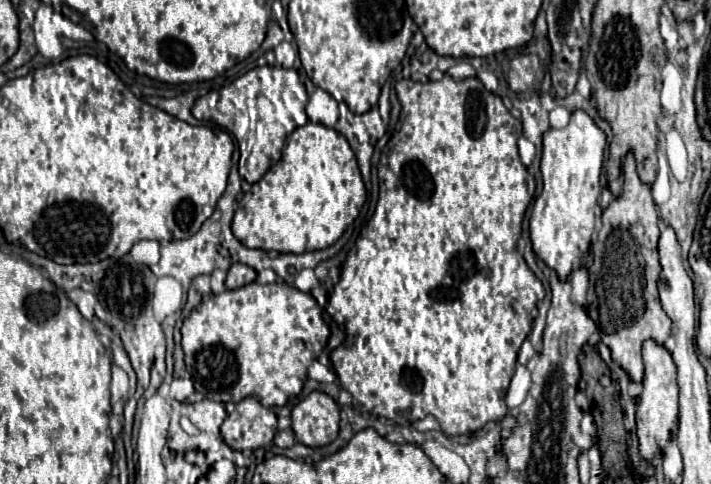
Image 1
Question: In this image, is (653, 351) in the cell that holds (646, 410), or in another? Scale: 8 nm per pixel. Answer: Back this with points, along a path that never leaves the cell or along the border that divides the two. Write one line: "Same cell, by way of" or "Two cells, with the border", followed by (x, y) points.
Same cell, by way of (656, 381)

